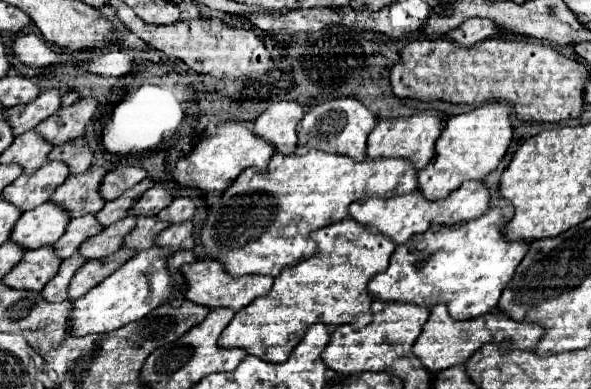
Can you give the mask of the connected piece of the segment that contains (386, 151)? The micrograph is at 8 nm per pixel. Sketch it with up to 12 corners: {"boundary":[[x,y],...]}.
{"boundary":[[437,112],[379,120],[367,158],[405,158],[423,170],[435,154]]}

